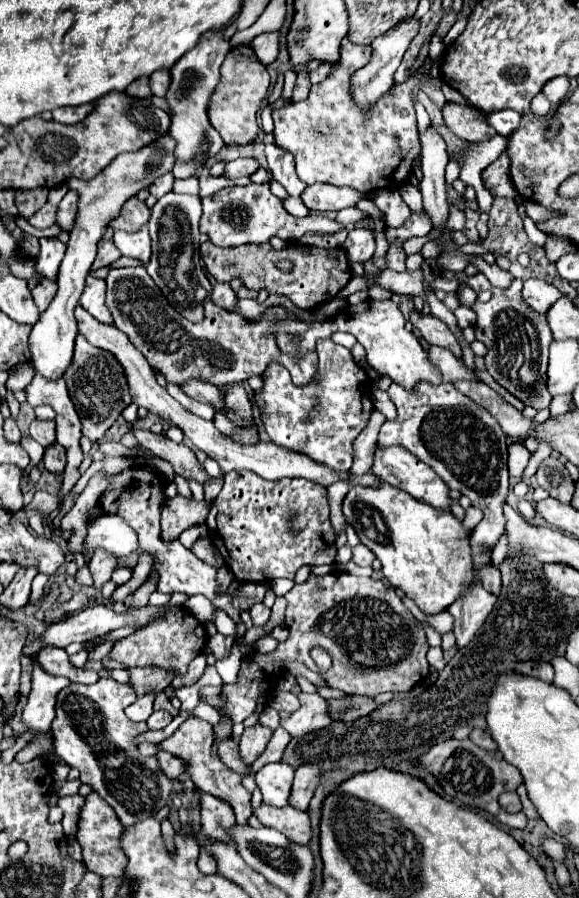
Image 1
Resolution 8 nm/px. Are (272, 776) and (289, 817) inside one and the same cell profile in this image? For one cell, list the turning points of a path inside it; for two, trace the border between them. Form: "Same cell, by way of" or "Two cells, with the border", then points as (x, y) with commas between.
Two cells, with the border (263, 803), (280, 808), (290, 806)

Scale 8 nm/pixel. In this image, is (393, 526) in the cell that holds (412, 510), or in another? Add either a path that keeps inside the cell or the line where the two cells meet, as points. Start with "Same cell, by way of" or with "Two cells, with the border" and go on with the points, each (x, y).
Same cell, by way of (403, 521)

